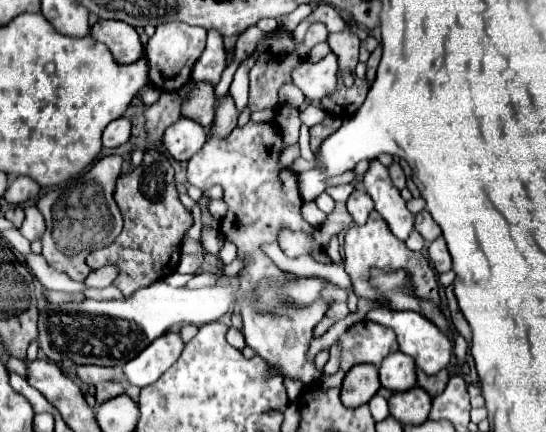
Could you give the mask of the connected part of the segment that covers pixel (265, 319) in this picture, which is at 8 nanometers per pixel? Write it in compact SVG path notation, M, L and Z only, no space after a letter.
M335 284L327 286L323 290L323 298L307 308L277 308L273 314L257 314L253 304L247 298L241 298L245 342L257 356L261 356L265 362L277 366L287 378L301 380L305 386L317 384L321 374L317 372L315 362L307 358L309 342L313 338L313 328L317 326L317 322L323 318L323 314L327 312L327 308L333 302L345 302L345 300L347 300L347 292Z

